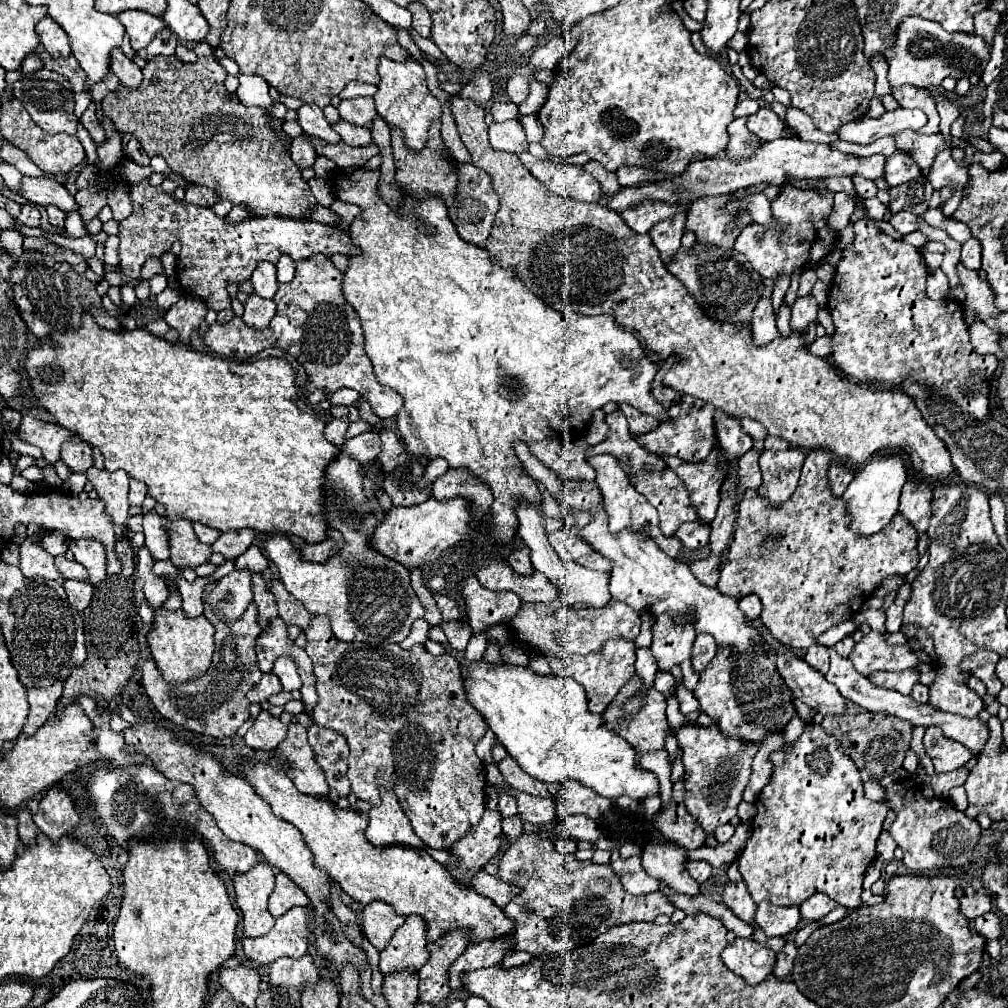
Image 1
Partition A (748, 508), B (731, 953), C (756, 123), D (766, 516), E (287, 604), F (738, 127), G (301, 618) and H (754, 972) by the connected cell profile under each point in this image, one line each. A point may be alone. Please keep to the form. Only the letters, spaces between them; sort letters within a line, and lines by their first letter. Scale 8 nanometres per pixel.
A D
B H
C
E G
F

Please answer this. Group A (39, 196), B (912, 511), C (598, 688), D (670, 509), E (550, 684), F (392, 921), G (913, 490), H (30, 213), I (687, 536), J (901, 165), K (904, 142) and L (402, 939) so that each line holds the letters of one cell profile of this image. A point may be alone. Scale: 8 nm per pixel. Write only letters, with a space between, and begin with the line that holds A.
A
B G
C
D
E
F
H
I
J
K
L

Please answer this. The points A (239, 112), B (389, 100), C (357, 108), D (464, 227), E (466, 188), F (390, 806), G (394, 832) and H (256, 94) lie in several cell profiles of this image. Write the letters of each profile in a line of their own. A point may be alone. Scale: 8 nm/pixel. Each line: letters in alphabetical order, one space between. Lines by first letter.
A
B
C
D E
F G
H

